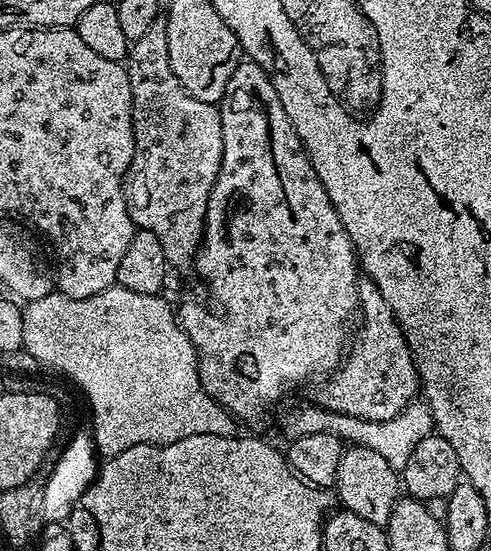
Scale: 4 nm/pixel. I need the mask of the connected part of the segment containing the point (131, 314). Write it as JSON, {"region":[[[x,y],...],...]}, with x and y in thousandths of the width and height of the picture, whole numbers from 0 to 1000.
{"region":[[[230,517],[226,525],[218,525],[216,528],[208,528],[200,535],[183,535],[183,543],[143,543],[126,530],[108,528],[96,532],[92,539],[86,543],[69,543],[67,546],[55,548],[47,555],[45,566],[49,570],[49,624],[47,632],[53,635],[55,641],[61,644],[69,644],[88,659],[92,664],[108,662],[110,668],[116,670],[122,677],[132,677],[134,682],[141,684],[136,690],[141,693],[157,691],[163,697],[161,711],[169,715],[173,713],[179,719],[179,735],[187,740],[187,779],[185,784],[191,788],[191,806],[196,811],[198,824],[210,826],[214,831],[230,829],[232,826],[240,826],[248,819],[257,819],[265,811],[281,811],[283,808],[344,808],[346,804],[354,804],[363,797],[379,797],[387,789],[420,789],[426,786],[428,789],[448,789],[458,791],[470,788],[475,784],[473,770],[477,770],[477,759],[470,750],[464,748],[462,742],[454,742],[446,730],[438,726],[422,708],[415,706],[413,693],[407,691],[407,657],[409,650],[403,646],[403,639],[397,628],[391,626],[391,617],[375,604],[375,597],[369,593],[367,584],[363,581],[363,568],[356,559],[348,561],[346,555],[340,554],[338,548],[332,546],[332,537],[308,532],[305,535],[289,535],[281,528],[265,528],[263,525],[251,525],[246,517]]]}

